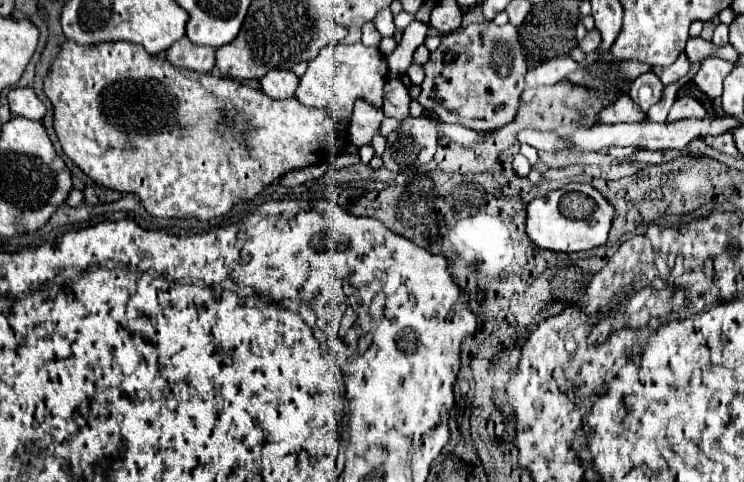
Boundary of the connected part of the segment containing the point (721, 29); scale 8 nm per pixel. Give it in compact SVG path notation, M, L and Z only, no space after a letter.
M718 24L712 36L712 44L714 46L726 46L728 44L728 26L726 24Z

